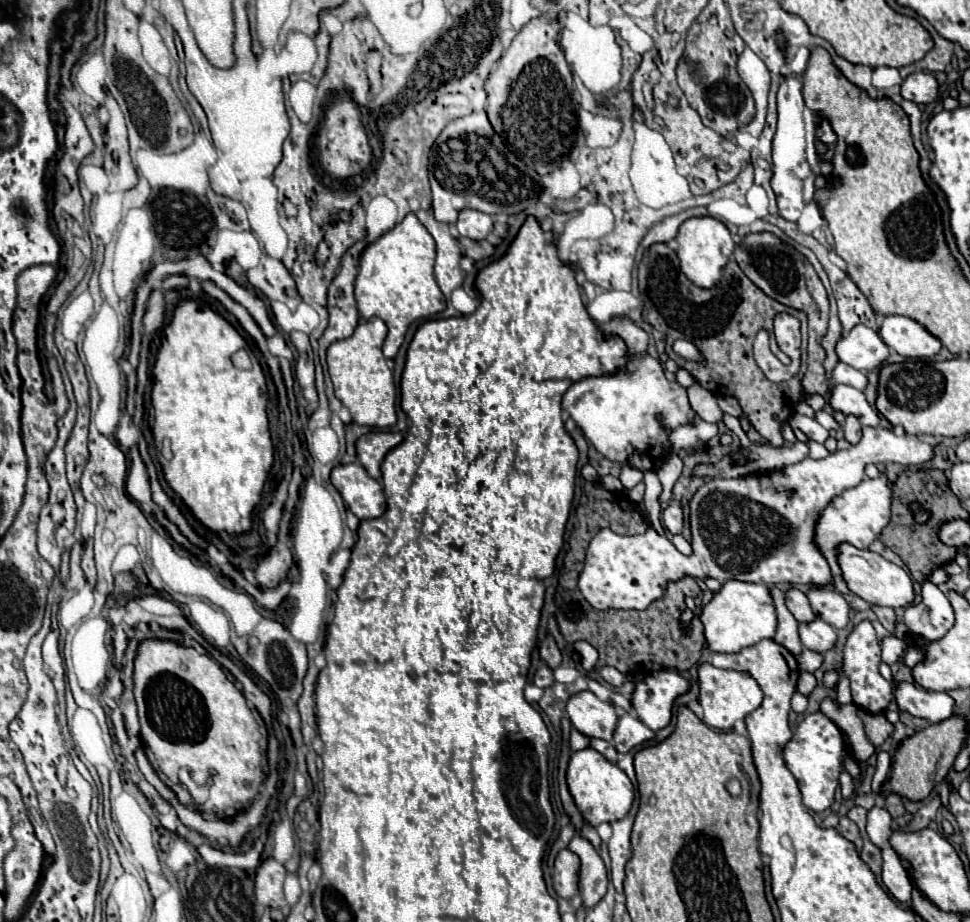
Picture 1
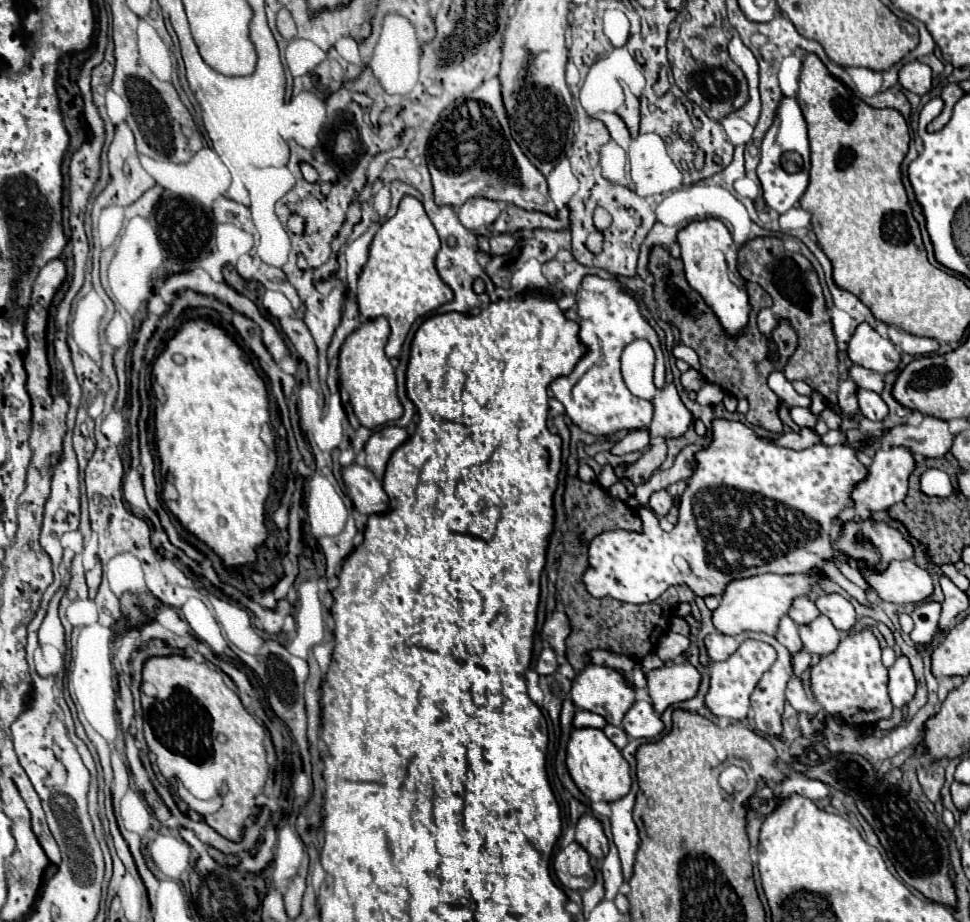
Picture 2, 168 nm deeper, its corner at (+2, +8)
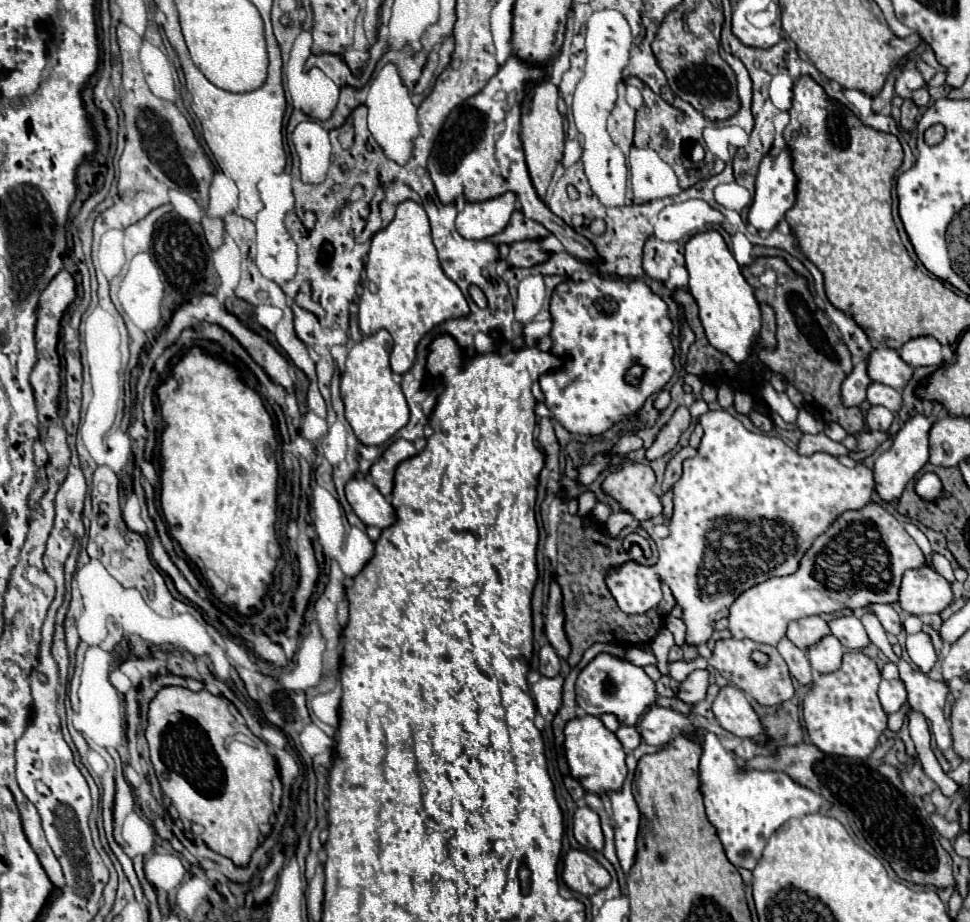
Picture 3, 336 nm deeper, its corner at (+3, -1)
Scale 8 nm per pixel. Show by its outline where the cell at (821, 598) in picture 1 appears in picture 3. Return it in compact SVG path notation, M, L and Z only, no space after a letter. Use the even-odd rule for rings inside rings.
M854 615L832 619L828 625L830 625L830 629L832 629L832 635L834 635L846 649L864 649L864 647L870 643L864 625L862 625L860 619L856 619Z

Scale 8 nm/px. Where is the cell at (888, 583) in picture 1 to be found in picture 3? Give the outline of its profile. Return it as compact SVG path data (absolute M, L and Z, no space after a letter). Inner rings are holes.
M920 567L904 573L900 587L900 605L912 615L930 615L944 611L954 599L952 585L934 569Z

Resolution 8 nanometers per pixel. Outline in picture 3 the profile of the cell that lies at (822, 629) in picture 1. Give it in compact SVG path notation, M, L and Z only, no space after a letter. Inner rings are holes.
M834 635L824 637L820 643L816 643L816 647L808 649L808 661L812 669L816 669L818 673L832 673L840 669L842 655L844 655L844 647Z

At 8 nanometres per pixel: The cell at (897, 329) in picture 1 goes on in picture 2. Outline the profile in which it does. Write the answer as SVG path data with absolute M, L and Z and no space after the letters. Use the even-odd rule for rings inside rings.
M889 326L887 334L889 334L889 340L897 346L899 352L907 352L907 354L931 354L931 352L935 352L939 348L937 340L921 338L921 336L903 332L897 326Z

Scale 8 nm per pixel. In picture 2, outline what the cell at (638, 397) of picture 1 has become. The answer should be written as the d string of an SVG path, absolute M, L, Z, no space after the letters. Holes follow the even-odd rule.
M587 276L581 284L581 296L583 300L579 302L579 316L581 316L581 332L579 338L581 342L587 346L587 354L579 360L579 364L575 366L575 370L569 376L561 376L557 380L551 382L551 390L555 394L555 398L565 406L565 414L573 420L573 424L577 424L583 432L589 432L593 436L611 436L619 430L641 430L647 428L653 416L653 408L647 400L641 400L637 396L633 396L629 392L629 388L623 382L621 376L621 352L627 344L631 344L637 338L647 340L657 356L657 362L654 366L653 381L657 388L663 388L665 384L665 364L663 364L663 352L659 346L659 338L655 334L655 330L651 328L651 324L647 324L647 320L641 316L637 300L633 296L629 296L627 292L623 292L617 284L617 280L601 280L597 276Z

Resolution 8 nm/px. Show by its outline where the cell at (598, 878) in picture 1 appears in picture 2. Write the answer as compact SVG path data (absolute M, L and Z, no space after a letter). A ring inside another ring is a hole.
M585 814L579 818L577 828L575 828L575 842L583 846L595 862L607 856L607 838L603 834L601 822L595 816Z

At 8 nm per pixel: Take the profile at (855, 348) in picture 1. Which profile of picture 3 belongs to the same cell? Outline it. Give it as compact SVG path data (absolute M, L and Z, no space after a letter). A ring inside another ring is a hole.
M878 347L868 357L868 375L872 381L884 383L902 391L906 383L912 379L914 369L902 361L896 349L892 347Z

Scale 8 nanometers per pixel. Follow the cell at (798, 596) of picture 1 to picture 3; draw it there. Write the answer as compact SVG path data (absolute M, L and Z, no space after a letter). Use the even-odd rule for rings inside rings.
M804 617L788 625L788 639L802 651L810 649L826 635L830 635L830 627L822 617Z

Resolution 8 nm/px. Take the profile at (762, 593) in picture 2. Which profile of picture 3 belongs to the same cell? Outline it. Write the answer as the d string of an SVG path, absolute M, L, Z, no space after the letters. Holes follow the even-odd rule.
M870 501L862 509L838 515L802 555L798 571L784 577L770 577L744 591L730 607L728 625L732 637L776 647L786 635L788 623L794 619L838 613L844 609L868 609L872 603L898 603L904 571L922 565L924 553L906 533L904 525L880 503Z

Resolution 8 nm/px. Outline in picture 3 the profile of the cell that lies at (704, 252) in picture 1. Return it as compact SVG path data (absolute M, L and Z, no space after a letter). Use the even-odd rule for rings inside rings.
M706 231L694 235L686 243L686 269L690 273L690 293L700 307L700 321L706 329L706 337L712 347L726 353L738 367L754 353L760 335L760 307L752 287L742 277L742 271L728 251L718 231Z

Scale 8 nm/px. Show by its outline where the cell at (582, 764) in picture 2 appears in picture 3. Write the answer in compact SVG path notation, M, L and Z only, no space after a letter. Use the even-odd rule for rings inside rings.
M582 715L574 717L566 723L564 729L564 747L566 747L566 759L570 765L570 773L574 779L582 783L582 787L590 793L600 791L618 791L622 787L622 781L626 779L626 753L618 737L604 727L600 717L594 715Z

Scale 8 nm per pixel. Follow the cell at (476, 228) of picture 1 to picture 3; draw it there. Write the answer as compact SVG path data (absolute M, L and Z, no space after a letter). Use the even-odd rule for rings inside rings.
M504 193L486 201L468 201L456 217L456 229L464 239L488 239L504 231L516 209L516 195Z

